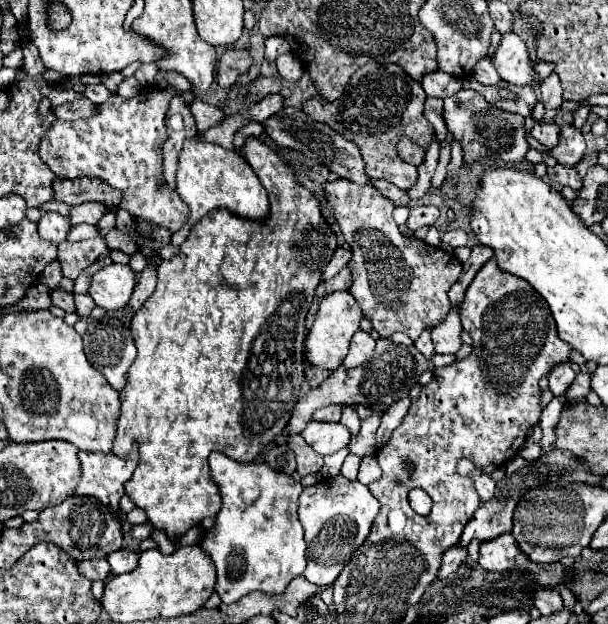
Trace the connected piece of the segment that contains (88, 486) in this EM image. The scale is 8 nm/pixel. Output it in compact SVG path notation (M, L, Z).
M137 443L133 445L127 459L117 457L115 453L89 453L79 451L81 459L81 479L77 483L77 495L91 495L105 503L111 511L117 513L119 499L125 495L125 483L137 467Z

